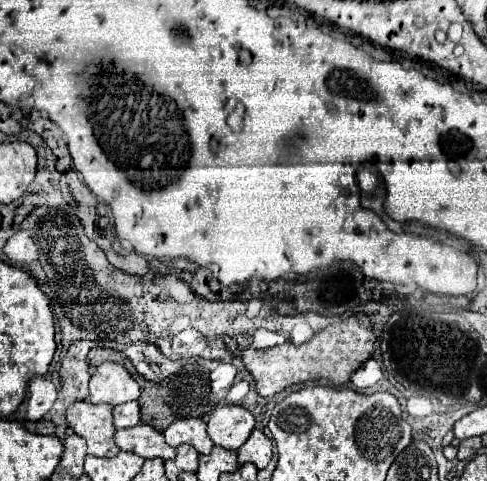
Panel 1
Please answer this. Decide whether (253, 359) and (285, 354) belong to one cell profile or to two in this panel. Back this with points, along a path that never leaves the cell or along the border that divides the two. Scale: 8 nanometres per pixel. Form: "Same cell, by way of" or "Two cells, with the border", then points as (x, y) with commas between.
Same cell, by way of (269, 358)

